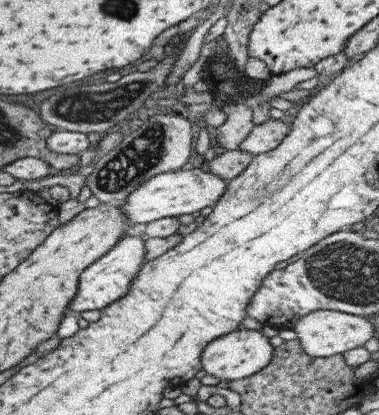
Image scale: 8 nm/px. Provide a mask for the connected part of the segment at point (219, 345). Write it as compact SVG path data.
M236 328L205 345L200 354L200 365L206 375L212 375L216 379L232 384L262 369L270 361L272 354L273 347L266 335L259 330L237 330Z

